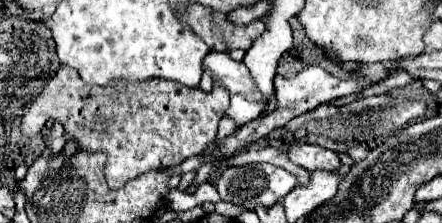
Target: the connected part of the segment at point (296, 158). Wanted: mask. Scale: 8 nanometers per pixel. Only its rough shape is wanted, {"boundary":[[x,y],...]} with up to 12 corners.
{"boundary":[[291,142],[287,158],[305,170],[339,170],[333,150]]}

